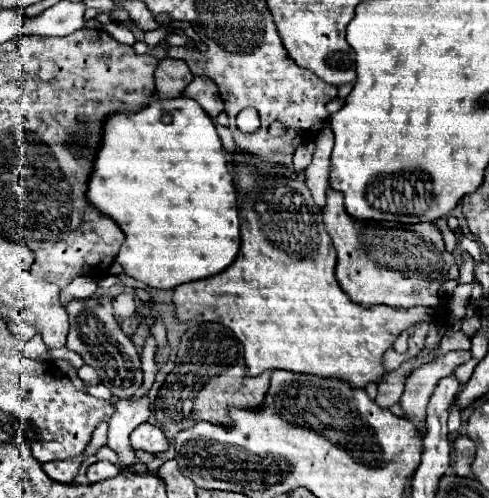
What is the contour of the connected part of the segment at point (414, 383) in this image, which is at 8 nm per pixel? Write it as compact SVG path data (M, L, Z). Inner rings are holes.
M460 350L448 352L446 356L420 366L418 370L414 370L408 376L400 406L404 408L406 418L410 418L410 422L414 422L414 426L418 426L426 420L426 414L424 414L426 404L428 404L428 398L434 392L438 380L452 374L466 360L466 354L470 354L470 352L460 352Z

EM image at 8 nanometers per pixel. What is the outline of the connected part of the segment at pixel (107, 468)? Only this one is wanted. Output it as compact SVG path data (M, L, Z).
M98 460L96 464L92 464L92 466L86 470L86 476L88 476L90 482L100 482L100 480L118 476L118 472L120 472L120 468L114 466L112 462L108 462L108 460Z

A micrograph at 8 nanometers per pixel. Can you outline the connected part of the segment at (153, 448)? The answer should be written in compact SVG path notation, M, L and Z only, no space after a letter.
M148 422L138 426L132 432L130 440L132 440L132 446L136 450L144 450L144 452L150 452L150 454L162 454L170 446L166 434L162 432L162 428L154 426L154 424L148 424Z

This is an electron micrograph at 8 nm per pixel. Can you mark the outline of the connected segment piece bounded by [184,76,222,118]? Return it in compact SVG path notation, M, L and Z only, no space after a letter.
M206 76L194 78L194 80L188 84L184 96L196 100L210 118L216 118L216 116L222 112L222 100L220 100L220 96L218 96L218 88L216 88L214 82L206 80Z

